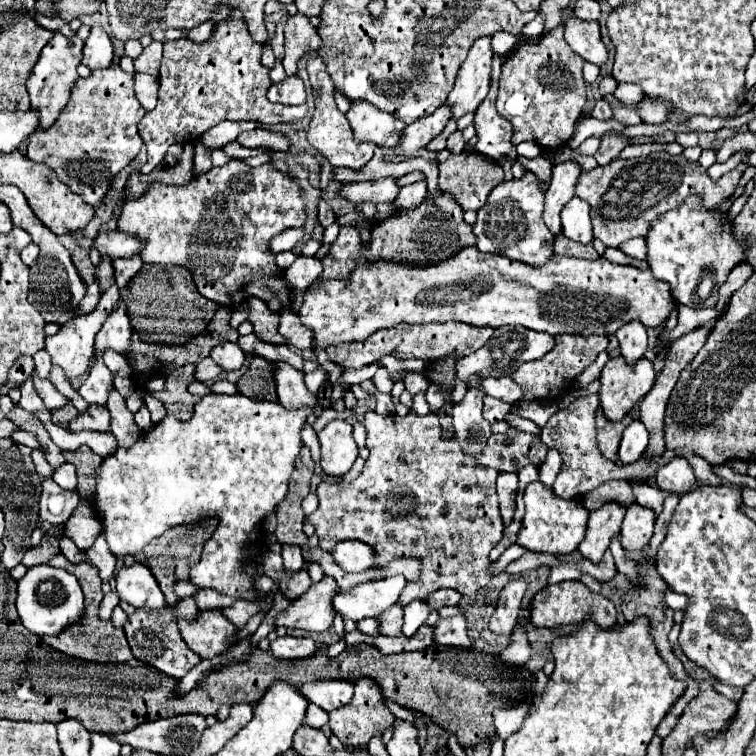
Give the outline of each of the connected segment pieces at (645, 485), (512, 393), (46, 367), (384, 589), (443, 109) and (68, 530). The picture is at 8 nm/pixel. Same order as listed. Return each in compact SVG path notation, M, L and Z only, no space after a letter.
M633 480L631 482L631 488L633 488L633 494L635 494L635 500L641 504L641 506L647 506L651 510L655 510L655 514L659 516L661 514L661 508L663 508L663 500L665 500L665 494L651 486L649 482L639 482L639 480Z
M473 376L469 384L475 384L475 386L481 386L489 396L493 398L499 398L503 402L509 402L509 404L515 404L521 400L521 390L519 386L509 378L493 378L493 376Z
M39 350L33 356L33 360L35 360L35 373L42 379L48 378L52 364L47 350Z
M391 576L377 582L359 584L353 590L339 590L335 596L335 610L349 620L379 618L387 608L399 602L399 594L405 588L405 576Z
M441 104L433 114L423 116L423 118L415 120L413 124L409 124L403 130L403 138L399 140L399 146L395 148L395 154L403 154L407 158L415 156L415 152L419 148L427 146L445 128L451 114L453 114L453 108Z
M81 500L65 524L65 536L69 536L79 550L87 550L93 546L95 538L99 536L99 530L101 526L95 518L95 512L91 510L87 500Z

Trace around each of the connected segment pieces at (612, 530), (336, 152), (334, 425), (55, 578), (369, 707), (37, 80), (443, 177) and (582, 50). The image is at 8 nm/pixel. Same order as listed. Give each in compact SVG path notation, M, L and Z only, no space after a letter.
M611 500L611 502L605 502L601 508L597 508L589 514L587 534L579 546L579 552L585 558L589 558L593 562L601 560L601 556L607 550L613 534L617 534L621 528L625 510L627 508L623 504Z
M309 56L307 60L307 72L311 76L311 84L313 84L313 94L315 94L315 114L313 114L313 120L311 120L311 126L309 126L309 142L311 146L321 152L331 166L345 166L345 168L351 168L351 170L361 170L363 166L367 166L367 162L373 158L373 152L375 152L375 142L363 142L363 144L357 144L353 140L353 134L351 134L351 126L345 118L345 114L337 108L335 104L335 86L333 86L333 80L323 64L323 60L319 56Z
M333 420L317 436L321 442L323 470L331 476L347 474L359 452L353 438L353 426L345 420Z
M31 566L27 574L17 582L17 600L15 600L19 618L23 626L37 636L57 636L65 628L79 624L85 618L83 592L79 580L61 568L51 566Z
M357 678L355 694L353 694L351 702L329 712L329 726L331 726L333 734L347 746L365 746L375 736L375 730L385 732L393 726L393 722L395 722L395 716L385 706L385 696L379 690L379 684L375 684L375 680L371 680L371 678Z
M55 34L49 44L41 50L39 62L35 64L35 70L31 72L31 78L27 80L27 90L31 96L31 106L39 106L41 112L41 124L39 128L51 126L51 122L57 118L59 110L69 102L71 88L75 80L79 78L77 66L81 64L81 50L83 50L83 40L75 34L73 38L65 38L63 34Z
M473 150L451 154L443 164L439 164L439 188L451 192L453 198L463 206L463 210L479 210L487 202L491 190L501 182L503 182L503 168L497 162Z
M577 16L567 18L565 22L565 40L575 54L593 64L605 64L607 48L601 40L599 24L591 20L581 20Z

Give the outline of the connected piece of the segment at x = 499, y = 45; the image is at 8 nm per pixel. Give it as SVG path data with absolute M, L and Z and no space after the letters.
M497 32L497 34L493 34L491 36L493 40L491 40L491 46L493 46L493 52L495 54L501 54L501 56L507 56L515 46L513 46L513 42L517 40L513 34L509 34L509 32Z

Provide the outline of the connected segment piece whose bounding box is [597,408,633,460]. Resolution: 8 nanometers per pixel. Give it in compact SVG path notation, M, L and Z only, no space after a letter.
M603 408L597 410L597 442L599 442L599 450L603 452L605 458L609 460L617 460L617 448L621 442L621 434L625 430L627 424L631 424L631 416L625 416L619 422L609 422L607 418L603 418Z

